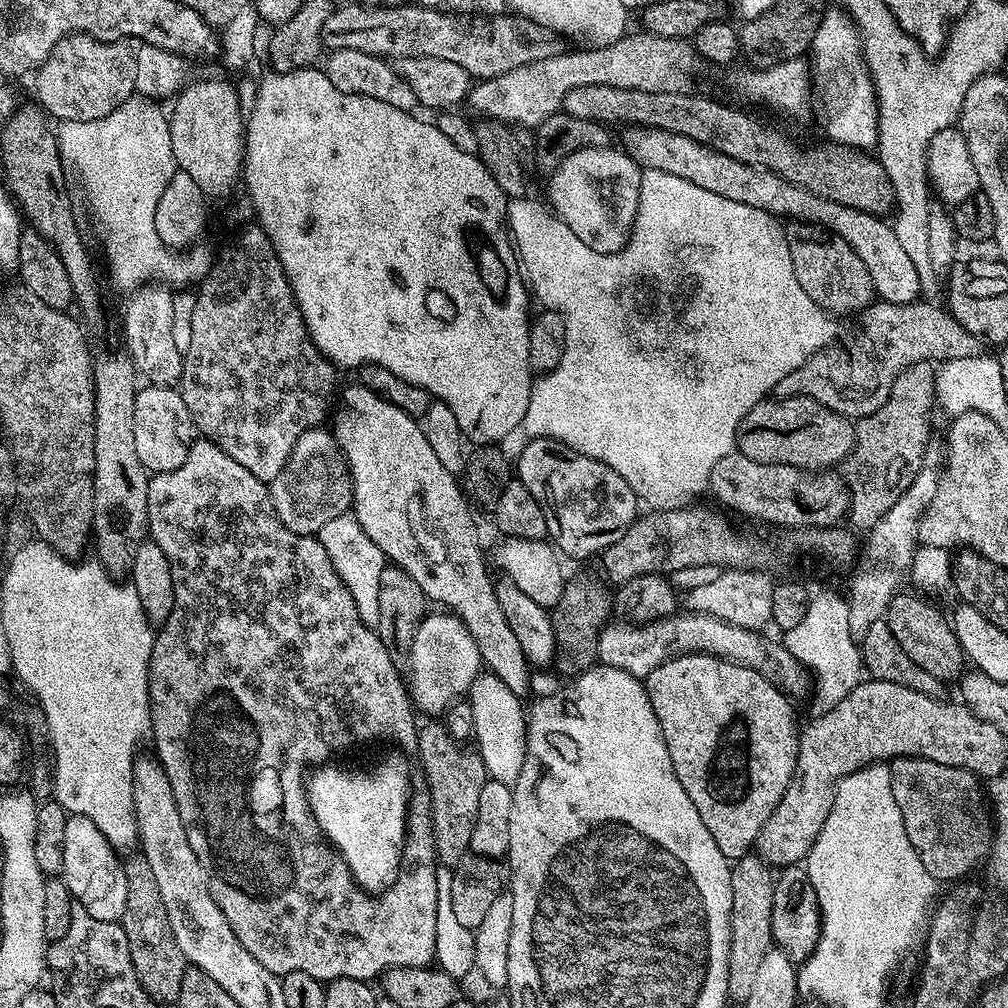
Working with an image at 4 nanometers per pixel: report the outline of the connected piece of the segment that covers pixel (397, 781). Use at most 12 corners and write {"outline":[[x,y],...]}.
{"outline":[[328,762],[312,818],[357,884],[379,894],[406,856],[408,764]]}

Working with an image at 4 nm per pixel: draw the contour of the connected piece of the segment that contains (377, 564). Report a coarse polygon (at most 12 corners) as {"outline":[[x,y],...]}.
{"outline":[[352,514],[320,528],[358,618],[376,629],[385,554]]}

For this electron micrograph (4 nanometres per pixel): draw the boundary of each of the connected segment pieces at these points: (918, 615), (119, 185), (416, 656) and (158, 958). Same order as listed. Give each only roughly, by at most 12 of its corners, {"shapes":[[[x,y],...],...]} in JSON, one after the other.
{"shapes":[[[897,594],[890,634],[922,670],[959,681],[966,657],[943,616],[920,594]],[[133,94],[59,125],[94,220],[132,224],[178,170],[169,117]],[[429,611],[406,667],[413,705],[439,717],[482,672],[479,643]],[[124,870],[122,923],[151,1000],[175,1005],[186,961],[154,870]]]}

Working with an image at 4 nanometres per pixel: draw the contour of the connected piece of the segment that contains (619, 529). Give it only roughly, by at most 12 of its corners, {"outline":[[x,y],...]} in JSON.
{"outline":[[532,438],[514,468],[551,543],[595,557],[638,515],[606,462]]}

